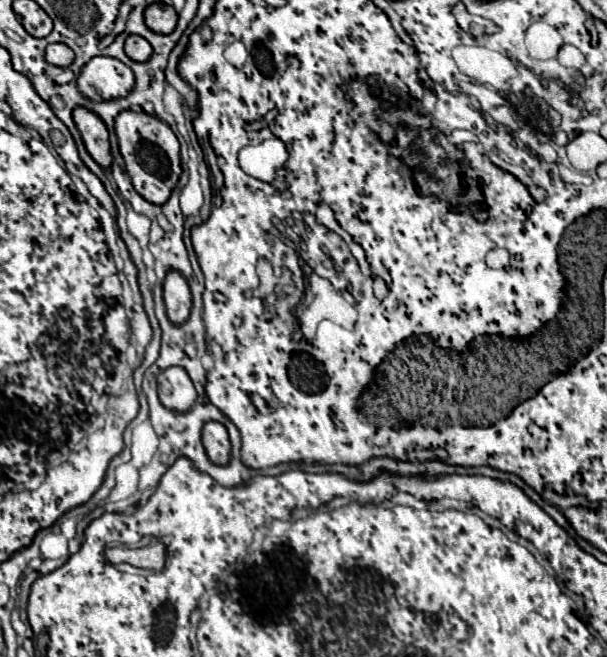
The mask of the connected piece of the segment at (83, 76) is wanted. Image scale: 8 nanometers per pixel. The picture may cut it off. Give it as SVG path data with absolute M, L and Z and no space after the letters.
M95 56L89 60L77 78L77 90L95 102L123 98L133 86L135 76L131 68L109 56Z

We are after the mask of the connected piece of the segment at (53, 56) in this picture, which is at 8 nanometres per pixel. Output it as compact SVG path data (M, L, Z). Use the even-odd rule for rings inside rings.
M49 44L49 46L47 46L45 60L47 60L49 64L53 64L53 66L65 68L65 66L69 66L69 64L75 60L75 54L73 54L73 50L71 50L69 46L65 46L65 44Z

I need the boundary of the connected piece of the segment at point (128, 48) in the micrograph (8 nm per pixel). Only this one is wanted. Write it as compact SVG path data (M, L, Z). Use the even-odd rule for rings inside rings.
M129 36L125 42L125 54L135 62L147 62L153 54L151 44L141 36Z

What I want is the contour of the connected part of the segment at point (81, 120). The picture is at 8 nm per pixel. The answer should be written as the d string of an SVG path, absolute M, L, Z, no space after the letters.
M75 108L73 112L75 124L81 132L83 144L87 148L87 152L91 154L91 158L105 170L109 170L113 156L111 156L111 148L109 148L109 138L107 138L107 128L101 122L99 116L95 116L93 112L85 110L85 108Z

